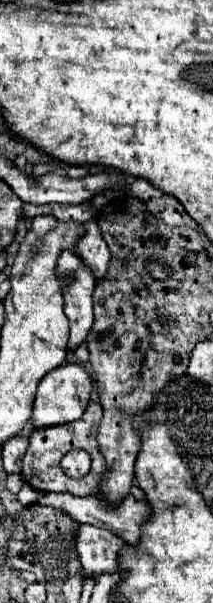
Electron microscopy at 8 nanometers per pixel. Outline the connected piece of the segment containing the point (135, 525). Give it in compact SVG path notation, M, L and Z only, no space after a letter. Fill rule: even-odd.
M47 492L47 494L39 496L37 504L53 506L57 510L65 510L79 524L91 524L91 526L107 528L107 530L115 532L117 536L121 536L127 544L137 544L139 530L141 530L139 526L143 526L143 520L149 518L149 506L143 500L135 500L133 496L123 498L123 502L117 504L117 506L109 506L99 496L85 496L85 498L81 498L81 496L73 496L73 494L53 494L53 492Z

